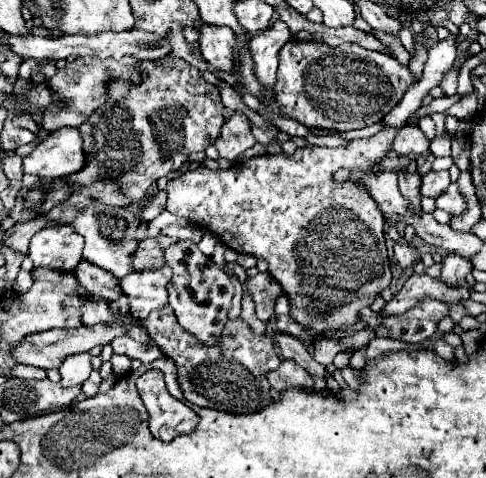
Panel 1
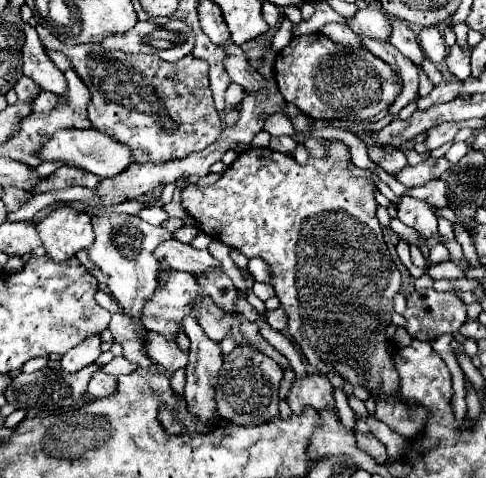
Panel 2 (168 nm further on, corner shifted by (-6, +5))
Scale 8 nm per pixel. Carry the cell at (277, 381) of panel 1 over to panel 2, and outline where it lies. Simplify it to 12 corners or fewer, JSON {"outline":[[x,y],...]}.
{"outline":[[324,375],[296,377],[286,401],[294,413],[306,405],[334,405]]}

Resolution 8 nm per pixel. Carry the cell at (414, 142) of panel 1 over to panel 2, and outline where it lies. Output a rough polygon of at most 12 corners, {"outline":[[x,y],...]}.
{"outline":[[440,123],[426,131],[428,151],[448,143],[460,131],[458,123]]}

